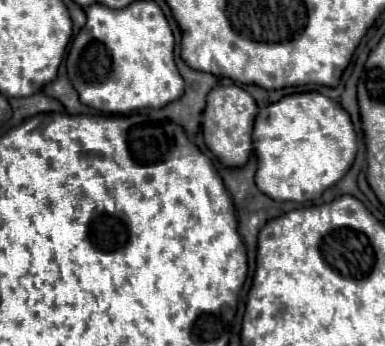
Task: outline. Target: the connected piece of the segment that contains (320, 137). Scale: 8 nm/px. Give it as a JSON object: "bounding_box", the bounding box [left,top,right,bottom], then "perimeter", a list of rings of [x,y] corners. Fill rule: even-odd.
{"bounding_box":[252,92,356,202],"perimeter":[[[318,92],[288,94],[258,112],[252,143],[257,158],[256,186],[278,202],[308,202],[320,198],[352,166],[356,132],[350,114]]]}

